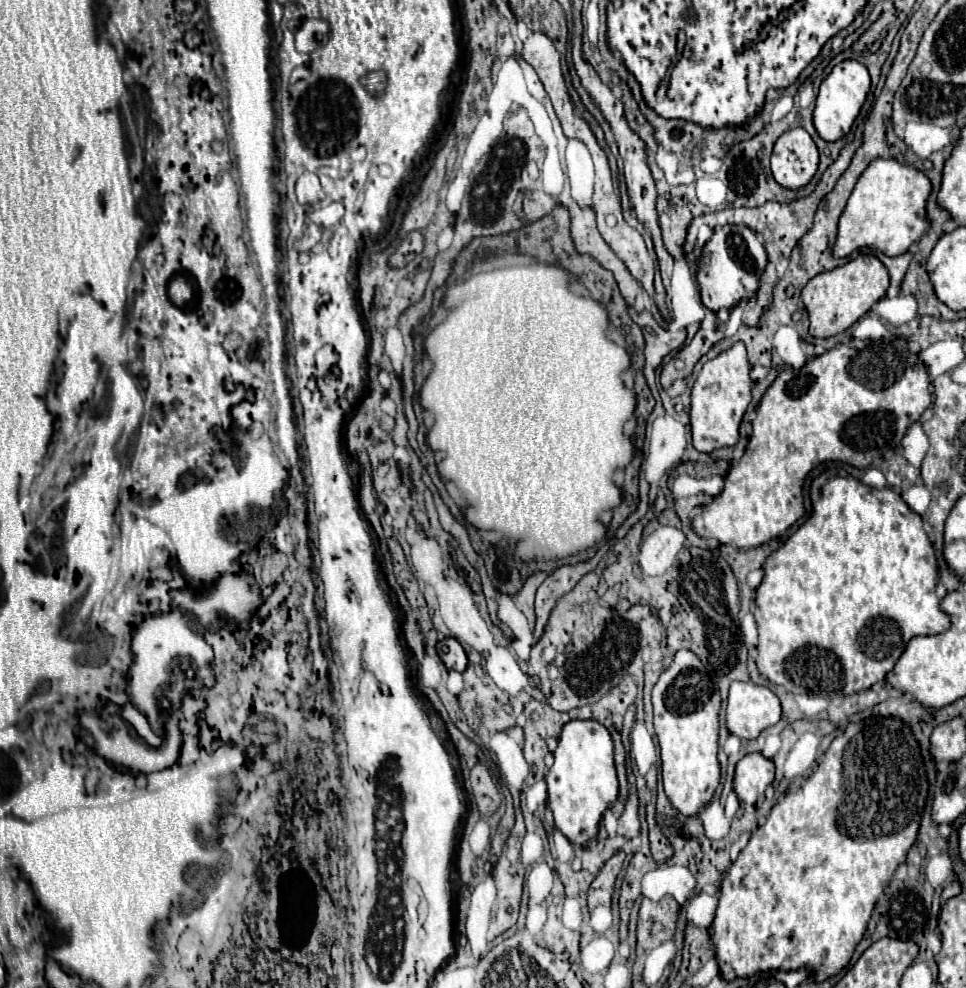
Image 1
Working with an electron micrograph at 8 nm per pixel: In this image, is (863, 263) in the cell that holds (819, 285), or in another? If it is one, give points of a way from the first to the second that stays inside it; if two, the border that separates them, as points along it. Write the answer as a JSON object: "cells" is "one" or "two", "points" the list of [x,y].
{"cells":"one","points":[[839,273]]}

